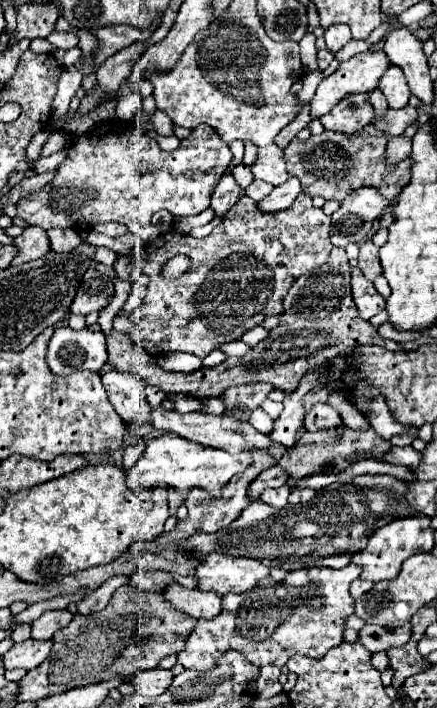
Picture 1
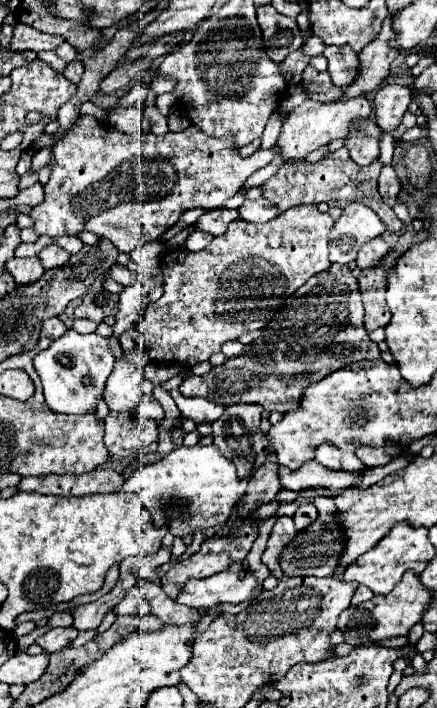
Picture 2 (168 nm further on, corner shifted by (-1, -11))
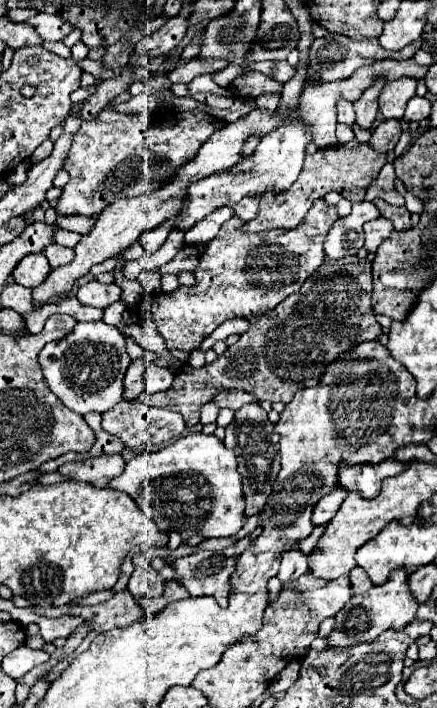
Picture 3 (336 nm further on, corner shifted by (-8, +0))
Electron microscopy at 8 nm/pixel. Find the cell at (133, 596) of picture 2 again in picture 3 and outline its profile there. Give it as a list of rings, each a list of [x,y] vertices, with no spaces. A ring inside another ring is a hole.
[[[122,591],[98,605],[78,605],[74,615],[84,617],[84,621],[90,623],[90,631],[104,633],[108,629],[126,627],[134,621],[140,621],[142,607],[138,607],[138,601],[128,591]]]

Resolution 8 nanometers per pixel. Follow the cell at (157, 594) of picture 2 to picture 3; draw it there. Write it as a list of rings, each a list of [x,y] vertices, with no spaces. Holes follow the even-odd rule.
[[[134,555],[132,557],[132,563],[134,563],[134,573],[130,577],[130,583],[128,583],[128,591],[140,599],[140,597],[156,597],[156,595],[162,595],[162,585],[164,581],[158,577],[158,573],[152,569],[150,561],[140,561],[144,559],[144,555]]]

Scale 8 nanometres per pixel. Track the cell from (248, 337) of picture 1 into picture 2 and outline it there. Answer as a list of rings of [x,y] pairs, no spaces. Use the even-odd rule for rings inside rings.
[[[235,340],[235,342],[225,342],[223,348],[221,348],[221,352],[223,352],[225,356],[229,356],[229,358],[235,358],[235,356],[241,356],[241,352],[245,352],[245,346],[243,346],[239,340]]]

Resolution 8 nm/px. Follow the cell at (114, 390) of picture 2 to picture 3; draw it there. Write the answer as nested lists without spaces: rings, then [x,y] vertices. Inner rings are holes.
[[[136,359],[136,361],[130,363],[130,367],[126,371],[126,377],[124,377],[124,399],[128,399],[128,401],[138,399],[140,393],[144,391],[142,375],[144,375],[146,365],[148,365],[146,359]]]

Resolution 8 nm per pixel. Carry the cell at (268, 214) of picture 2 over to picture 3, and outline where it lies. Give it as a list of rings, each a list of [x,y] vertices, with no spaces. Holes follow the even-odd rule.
[[[246,197],[238,203],[232,203],[230,209],[234,211],[236,217],[240,217],[242,221],[250,221],[252,217],[256,217],[258,213],[258,203],[260,203],[260,197]]]

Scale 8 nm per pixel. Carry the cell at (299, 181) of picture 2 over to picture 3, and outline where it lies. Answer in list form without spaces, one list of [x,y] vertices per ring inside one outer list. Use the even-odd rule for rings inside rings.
[[[356,139],[350,141],[348,145],[334,145],[328,149],[320,149],[314,155],[306,155],[304,169],[300,173],[300,177],[296,179],[296,183],[290,187],[290,191],[284,191],[276,197],[272,197],[272,193],[268,193],[260,201],[260,213],[256,215],[256,219],[244,223],[242,229],[252,231],[252,233],[266,231],[266,229],[292,229],[304,219],[304,215],[308,213],[312,203],[330,191],[338,191],[342,197],[350,199],[352,203],[362,201],[366,187],[380,173],[380,169],[386,165],[386,161],[388,161],[388,155],[376,153],[370,145],[362,145]]]

